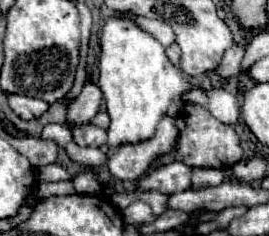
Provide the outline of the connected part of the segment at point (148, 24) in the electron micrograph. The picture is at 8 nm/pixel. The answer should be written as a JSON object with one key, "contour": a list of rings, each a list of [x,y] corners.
{"contour":[[[138,16],[138,18],[136,18],[136,24],[138,24],[142,30],[146,30],[148,34],[152,34],[162,46],[170,46],[170,44],[176,40],[176,36],[172,34],[172,28],[170,28],[166,22]]]}

